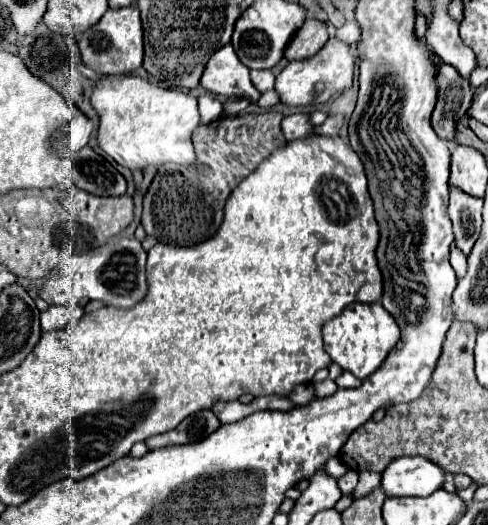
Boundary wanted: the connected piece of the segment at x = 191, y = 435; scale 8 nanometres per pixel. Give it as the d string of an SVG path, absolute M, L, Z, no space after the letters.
M199 411L195 413L193 417L187 417L183 419L183 423L179 423L179 427L163 433L163 435L157 435L157 437L151 437L145 441L145 445L149 449L159 449L159 447L167 447L167 445L187 445L187 443L199 443L201 439L207 437L207 431L209 435L213 431L219 429L219 419L213 415L213 411Z

